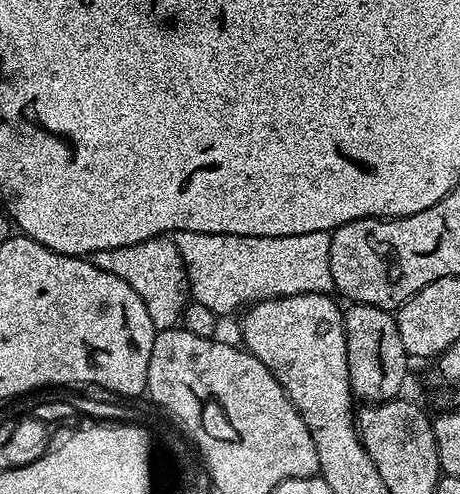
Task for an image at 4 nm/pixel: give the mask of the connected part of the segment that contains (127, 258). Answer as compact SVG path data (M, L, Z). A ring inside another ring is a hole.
M160 236L129 244L125 248L98 250L90 255L89 260L97 268L125 280L125 284L129 284L129 288L141 296L145 312L149 312L149 320L153 320L156 331L170 330L180 325L183 307L189 301L189 287L185 264L181 260L181 252L177 252L174 237Z

